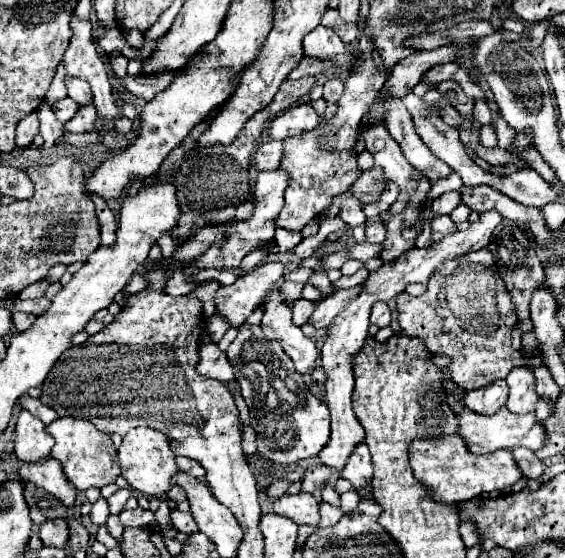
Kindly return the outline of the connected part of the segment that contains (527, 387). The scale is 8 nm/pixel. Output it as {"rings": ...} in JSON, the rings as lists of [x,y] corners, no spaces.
{"rings":[[[512,368],[512,372],[506,378],[510,394],[506,400],[506,408],[516,414],[534,412],[534,406],[538,402],[538,396],[534,392],[534,374],[528,368]]]}

